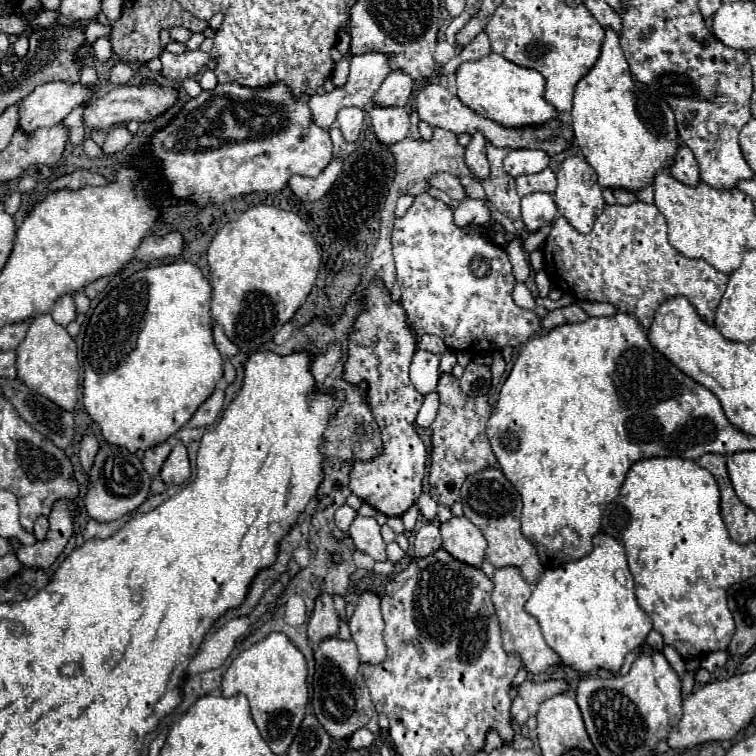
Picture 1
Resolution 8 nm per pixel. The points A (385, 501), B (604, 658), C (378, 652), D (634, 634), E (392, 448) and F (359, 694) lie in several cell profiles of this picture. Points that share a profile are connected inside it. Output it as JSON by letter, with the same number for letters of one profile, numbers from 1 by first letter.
{"A":1,"B":2,"C":3,"D":2,"E":1,"F":4}

